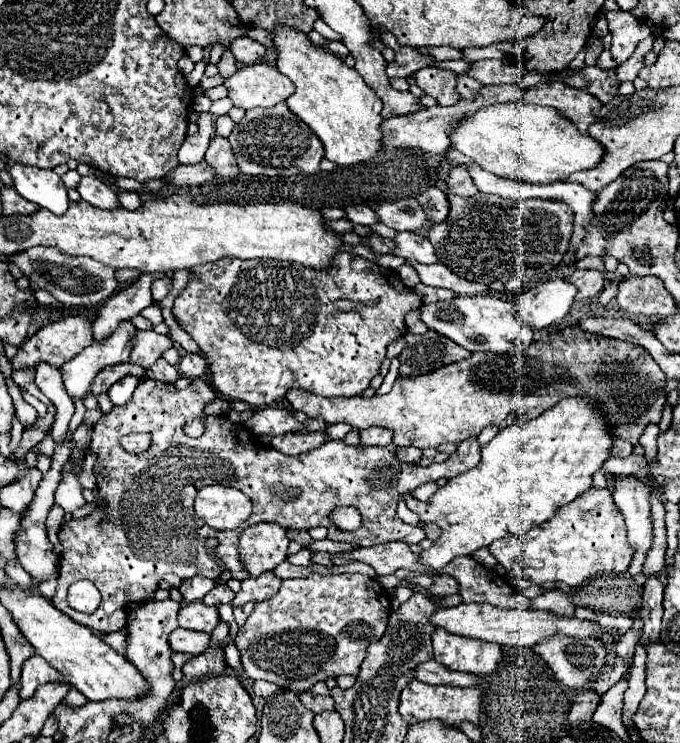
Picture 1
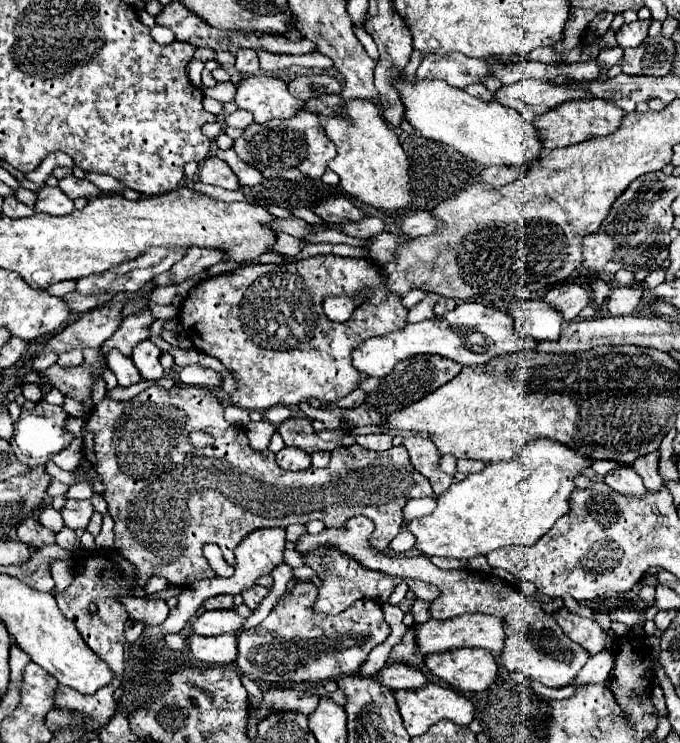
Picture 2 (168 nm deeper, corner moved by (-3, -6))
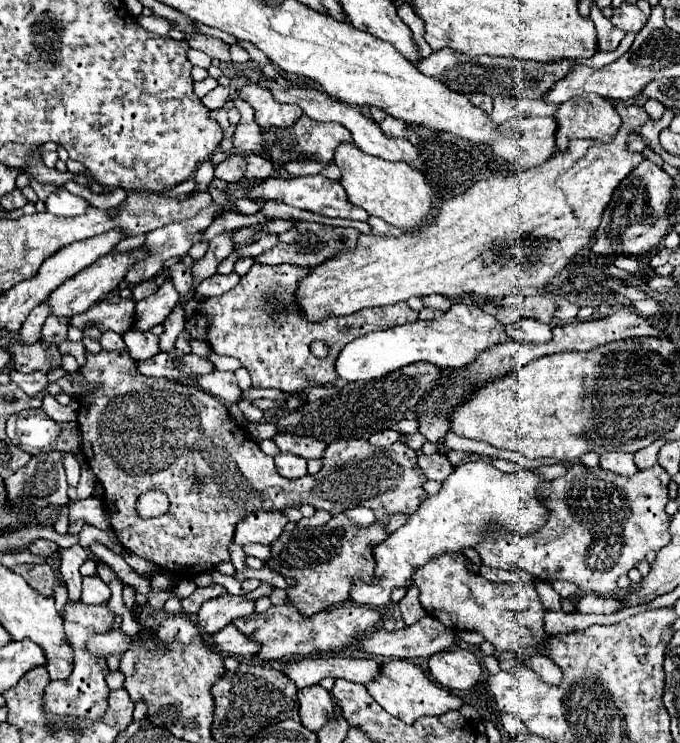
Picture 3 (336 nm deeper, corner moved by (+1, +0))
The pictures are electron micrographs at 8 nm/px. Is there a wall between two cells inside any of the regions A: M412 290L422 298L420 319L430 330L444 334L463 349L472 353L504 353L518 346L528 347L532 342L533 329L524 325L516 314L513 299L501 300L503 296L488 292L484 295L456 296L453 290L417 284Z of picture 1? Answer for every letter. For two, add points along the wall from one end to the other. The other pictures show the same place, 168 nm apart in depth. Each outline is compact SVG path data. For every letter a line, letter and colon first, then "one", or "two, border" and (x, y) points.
A: two, border (456, 296), (446, 300), (422, 303)

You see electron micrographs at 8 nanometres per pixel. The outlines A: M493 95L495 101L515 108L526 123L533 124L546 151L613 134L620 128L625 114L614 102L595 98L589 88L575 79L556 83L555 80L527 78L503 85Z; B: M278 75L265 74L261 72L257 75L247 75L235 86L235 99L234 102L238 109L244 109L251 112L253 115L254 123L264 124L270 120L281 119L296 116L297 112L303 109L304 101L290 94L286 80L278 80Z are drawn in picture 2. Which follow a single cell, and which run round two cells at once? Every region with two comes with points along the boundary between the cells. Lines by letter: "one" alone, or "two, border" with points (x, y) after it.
A: two, border (594, 98), (585, 100), (571, 99), (564, 103), (559, 103), (543, 111), (533, 123)
B: one

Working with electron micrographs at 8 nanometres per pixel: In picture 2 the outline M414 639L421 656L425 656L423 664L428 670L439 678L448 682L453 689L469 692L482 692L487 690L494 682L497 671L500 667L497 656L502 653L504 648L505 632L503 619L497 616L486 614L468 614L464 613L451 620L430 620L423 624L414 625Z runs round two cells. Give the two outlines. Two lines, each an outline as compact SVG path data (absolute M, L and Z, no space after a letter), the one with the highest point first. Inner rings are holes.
M464 613L451 620L430 620L423 624L414 625L414 639L421 656L450 652L458 648L481 648L489 650L496 657L502 653L504 648L505 632L503 619L486 614Z
M481 648L456 650L425 657L423 664L453 689L469 692L487 690L494 682L500 667L498 658Z

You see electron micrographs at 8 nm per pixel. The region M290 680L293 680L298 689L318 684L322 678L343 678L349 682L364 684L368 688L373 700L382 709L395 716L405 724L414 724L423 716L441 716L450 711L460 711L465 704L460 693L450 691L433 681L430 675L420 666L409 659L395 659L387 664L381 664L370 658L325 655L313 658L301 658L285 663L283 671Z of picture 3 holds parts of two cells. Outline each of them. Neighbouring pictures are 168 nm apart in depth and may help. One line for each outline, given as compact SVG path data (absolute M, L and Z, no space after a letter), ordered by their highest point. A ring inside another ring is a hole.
M325 655L287 661L283 673L302 689L318 684L328 676L366 685L378 678L382 667L383 664L370 658Z
M395 659L383 664L381 674L366 684L373 700L382 709L405 724L414 724L423 716L441 716L450 711L460 711L465 704L460 693L450 691L433 681L430 675L409 659Z

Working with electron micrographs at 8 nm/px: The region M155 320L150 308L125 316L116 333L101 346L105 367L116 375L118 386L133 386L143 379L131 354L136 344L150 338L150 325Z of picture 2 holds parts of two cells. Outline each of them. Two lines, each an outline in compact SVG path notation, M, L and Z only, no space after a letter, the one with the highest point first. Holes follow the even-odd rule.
M150 308L138 312L138 315L123 317L122 324L116 333L101 346L103 355L113 351L113 349L118 349L122 355L131 356L136 344L150 338L150 325L155 320Z
M118 349L107 352L103 355L105 367L116 375L118 386L129 387L138 384L143 379L141 372L135 368L131 356L122 355Z

